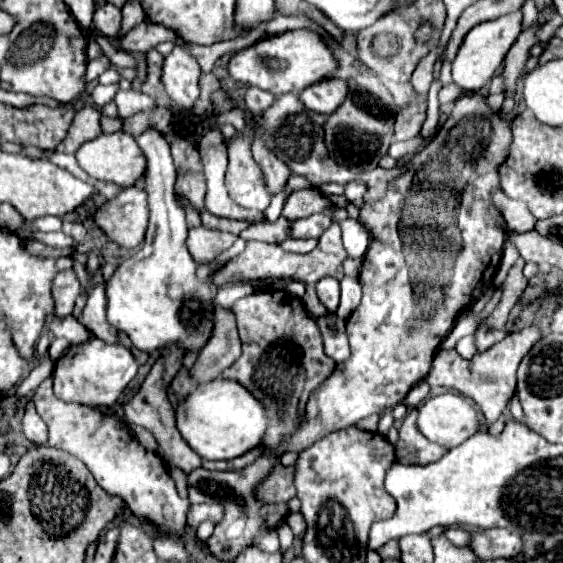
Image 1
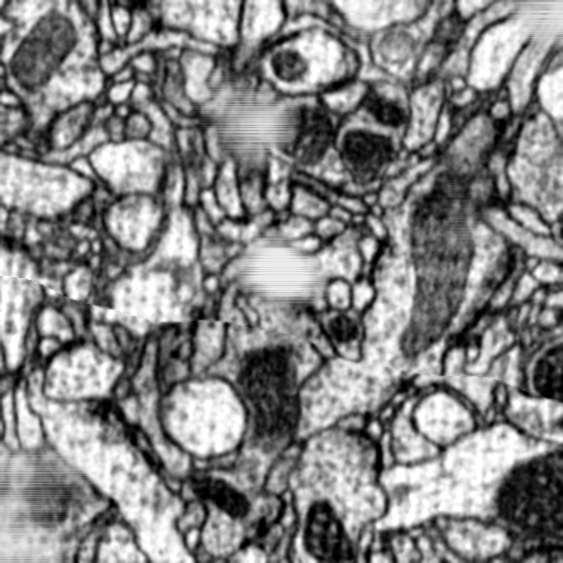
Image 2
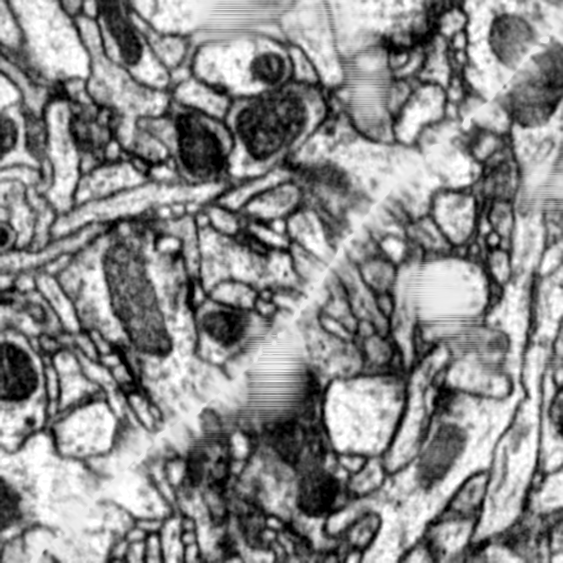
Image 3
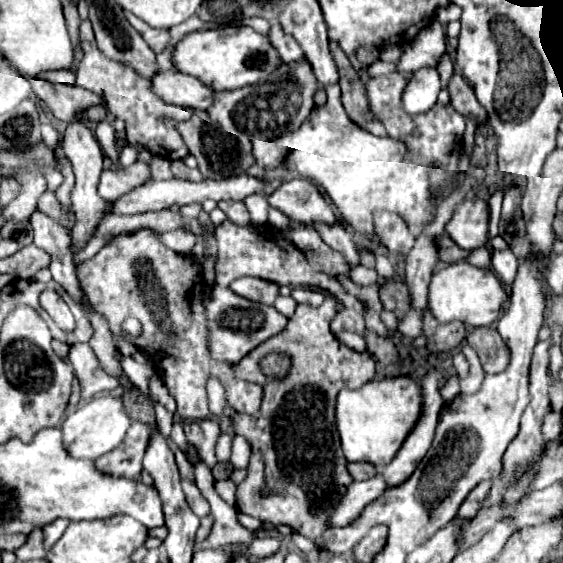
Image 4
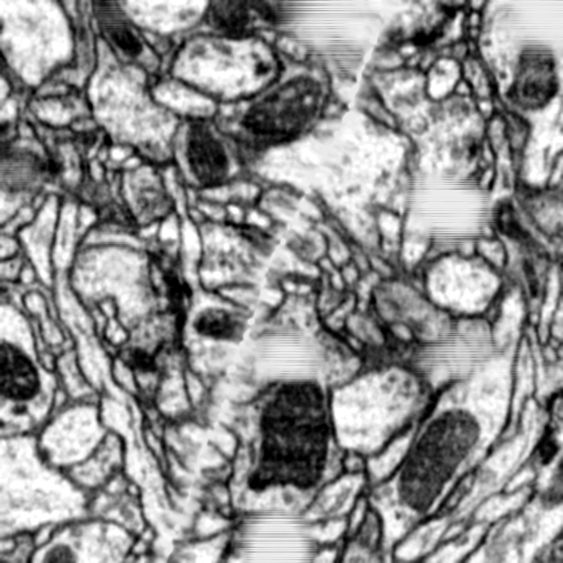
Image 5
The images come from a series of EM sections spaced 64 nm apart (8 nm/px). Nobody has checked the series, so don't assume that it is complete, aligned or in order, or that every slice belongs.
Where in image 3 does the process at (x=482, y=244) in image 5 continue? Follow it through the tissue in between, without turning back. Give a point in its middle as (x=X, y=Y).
(x=498, y=262)

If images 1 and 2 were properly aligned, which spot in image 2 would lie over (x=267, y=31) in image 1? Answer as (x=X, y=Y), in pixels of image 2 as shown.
(x=278, y=34)

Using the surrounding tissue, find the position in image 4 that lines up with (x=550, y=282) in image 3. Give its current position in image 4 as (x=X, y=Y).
(x=558, y=289)

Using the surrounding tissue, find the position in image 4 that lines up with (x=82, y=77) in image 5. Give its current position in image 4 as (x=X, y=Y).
(x=72, y=67)

